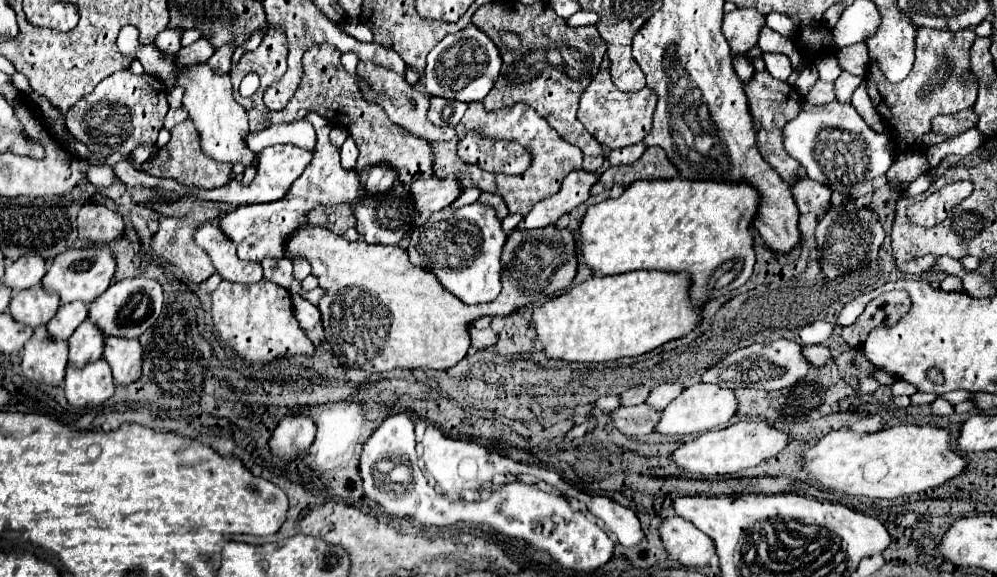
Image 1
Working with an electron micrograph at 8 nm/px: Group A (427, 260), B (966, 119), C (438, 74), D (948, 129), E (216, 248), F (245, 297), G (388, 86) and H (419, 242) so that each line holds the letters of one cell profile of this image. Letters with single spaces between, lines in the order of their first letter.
A H
B D
C
E
F
G

